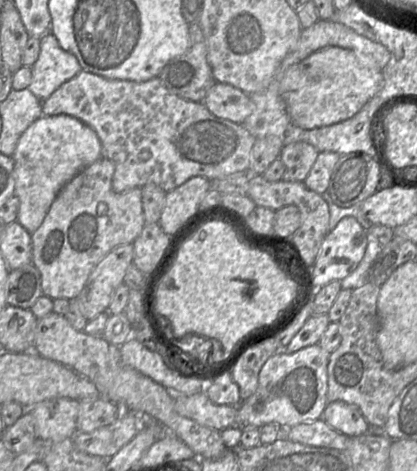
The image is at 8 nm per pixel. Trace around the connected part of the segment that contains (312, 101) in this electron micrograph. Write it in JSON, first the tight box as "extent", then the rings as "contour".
{"extent":[280,45,383,130],"contour":[[[326,45],[290,66],[280,81],[280,94],[292,123],[310,130],[353,117],[382,88],[383,73],[359,52]]]}

